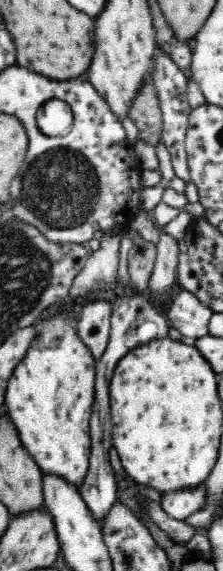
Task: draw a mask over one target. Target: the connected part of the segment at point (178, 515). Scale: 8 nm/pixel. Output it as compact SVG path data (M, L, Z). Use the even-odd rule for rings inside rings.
M204 485L198 488L188 488L180 492L172 492L162 496L161 509L172 518L172 520L185 521L195 512L201 509L203 503Z

